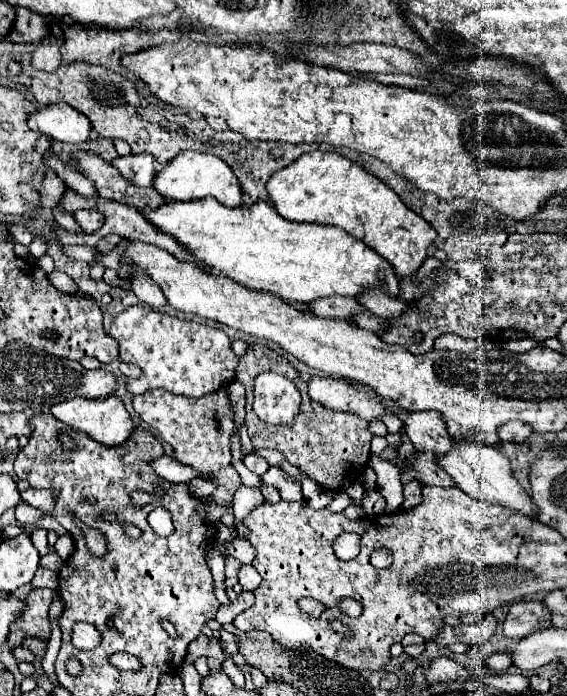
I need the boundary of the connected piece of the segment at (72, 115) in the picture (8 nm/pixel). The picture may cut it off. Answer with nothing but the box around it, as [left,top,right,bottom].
[28,104,92,144]

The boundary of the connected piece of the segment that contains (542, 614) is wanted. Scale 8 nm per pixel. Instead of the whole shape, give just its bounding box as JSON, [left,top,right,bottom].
[504,600,550,640]

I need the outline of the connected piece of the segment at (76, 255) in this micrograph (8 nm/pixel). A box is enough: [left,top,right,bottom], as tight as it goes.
[64,246,96,264]

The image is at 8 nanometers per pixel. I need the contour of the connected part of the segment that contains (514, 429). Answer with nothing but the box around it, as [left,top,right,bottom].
[498,420,532,442]

